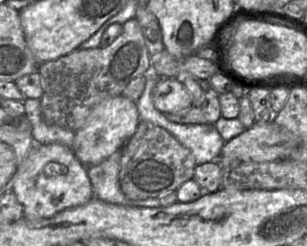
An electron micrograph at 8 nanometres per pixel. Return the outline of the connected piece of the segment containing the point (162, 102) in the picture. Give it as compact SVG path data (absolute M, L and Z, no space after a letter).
M160 78L152 91L152 100L162 113L177 113L192 106L190 94L176 78Z

